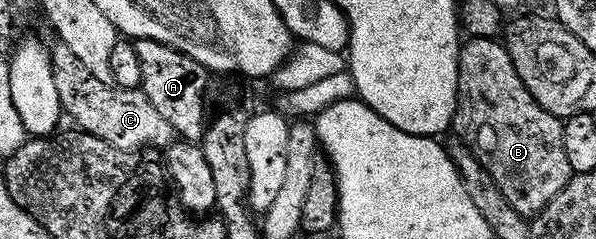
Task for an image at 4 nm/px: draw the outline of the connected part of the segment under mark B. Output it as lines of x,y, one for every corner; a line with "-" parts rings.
468,38
461,45
460,55
456,57
456,111
452,113
451,129
456,130
455,137
467,144
470,152
482,164
482,168
486,168
486,172
490,172
494,184
498,184
498,188
502,192
502,196
506,196
506,200
510,200
513,204
521,204
520,202
543,204
552,199
565,186
573,173
570,168
570,160
566,160
566,148
562,145
563,127
564,124
561,119
554,117
550,112
546,112
546,108
542,108
542,104
538,104
538,100
534,100
534,96
530,96
526,84
522,84
518,72
514,72
514,64
506,52
503,41
494,38

